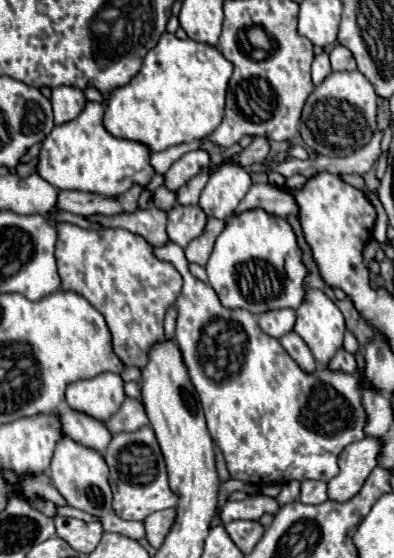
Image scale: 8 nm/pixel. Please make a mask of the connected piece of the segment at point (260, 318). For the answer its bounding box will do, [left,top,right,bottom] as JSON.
[256,308,296,338]

